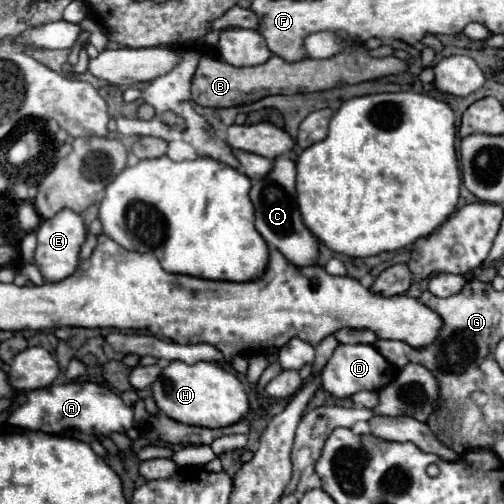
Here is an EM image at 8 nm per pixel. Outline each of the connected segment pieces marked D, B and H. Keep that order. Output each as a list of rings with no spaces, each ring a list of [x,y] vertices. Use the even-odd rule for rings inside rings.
[[[338,345],[334,355],[330,357],[330,361],[326,363],[326,367],[320,373],[320,381],[324,391],[328,391],[334,399],[350,399],[354,393],[366,389],[366,391],[378,391],[380,387],[384,387],[386,383],[390,383],[390,379],[394,377],[398,369],[388,363],[374,345]]]
[[[348,47],[346,51],[330,59],[304,59],[296,63],[286,63],[280,57],[270,57],[268,63],[256,67],[232,67],[220,59],[200,57],[196,75],[192,77],[192,101],[202,107],[240,107],[256,103],[270,95],[296,95],[310,91],[326,91],[336,83],[362,83],[386,75],[396,75],[406,71],[406,61],[396,57],[374,59],[364,47]],[[360,63],[360,79],[358,79]]]
[[[172,361],[152,385],[152,397],[158,409],[170,419],[208,429],[220,429],[238,423],[250,411],[248,393],[240,379],[212,361],[198,361],[194,365]]]

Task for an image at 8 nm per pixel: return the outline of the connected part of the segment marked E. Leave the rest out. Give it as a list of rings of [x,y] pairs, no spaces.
[[[60,211],[60,215],[42,221],[36,229],[36,235],[38,235],[38,247],[34,259],[44,279],[54,283],[72,275],[72,271],[76,271],[78,267],[78,253],[86,239],[86,225],[82,215],[76,215],[76,211]]]

